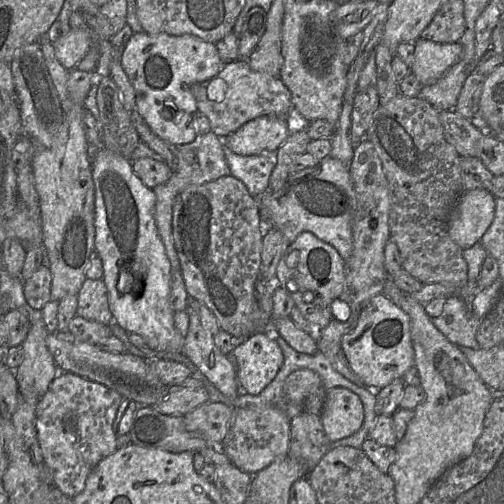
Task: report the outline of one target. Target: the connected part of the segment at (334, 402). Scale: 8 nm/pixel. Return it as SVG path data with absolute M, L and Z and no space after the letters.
M344 387L327 390L321 420L324 432L331 442L354 434L364 420L364 409L359 396Z

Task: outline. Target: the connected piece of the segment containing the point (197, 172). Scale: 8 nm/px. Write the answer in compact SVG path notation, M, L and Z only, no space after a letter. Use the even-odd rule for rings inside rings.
M212 131L197 135L195 140L189 144L177 146L176 170L172 171L170 178L165 183L152 189L156 195L154 210L156 226L170 261L171 270L180 269L180 260L174 247L172 234L173 205L177 195L188 186L202 185L229 174L231 173L223 149L223 140Z

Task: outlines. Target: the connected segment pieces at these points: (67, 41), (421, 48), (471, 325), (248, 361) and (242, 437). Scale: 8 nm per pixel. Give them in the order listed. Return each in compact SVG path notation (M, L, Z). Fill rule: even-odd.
M71 28L68 34L59 37L53 43L56 58L67 70L76 68L91 45L90 28Z
M419 38L415 42L414 62L410 73L416 76L422 86L433 85L461 59L462 54L463 48L459 42L443 44Z
M448 297L440 316L431 320L452 344L473 350L480 349L476 333L481 319L473 314L470 305L462 298Z
M271 331L256 332L232 350L236 375L243 392L258 395L275 378L284 357Z
M273 406L233 408L226 436L219 448L236 467L253 476L288 455L289 434L290 419L280 408Z

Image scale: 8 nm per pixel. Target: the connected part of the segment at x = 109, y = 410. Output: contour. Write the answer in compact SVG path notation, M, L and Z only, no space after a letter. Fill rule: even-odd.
M59 371L36 408L36 430L46 468L55 486L73 498L81 493L92 469L117 446L113 423L123 396L72 372Z

